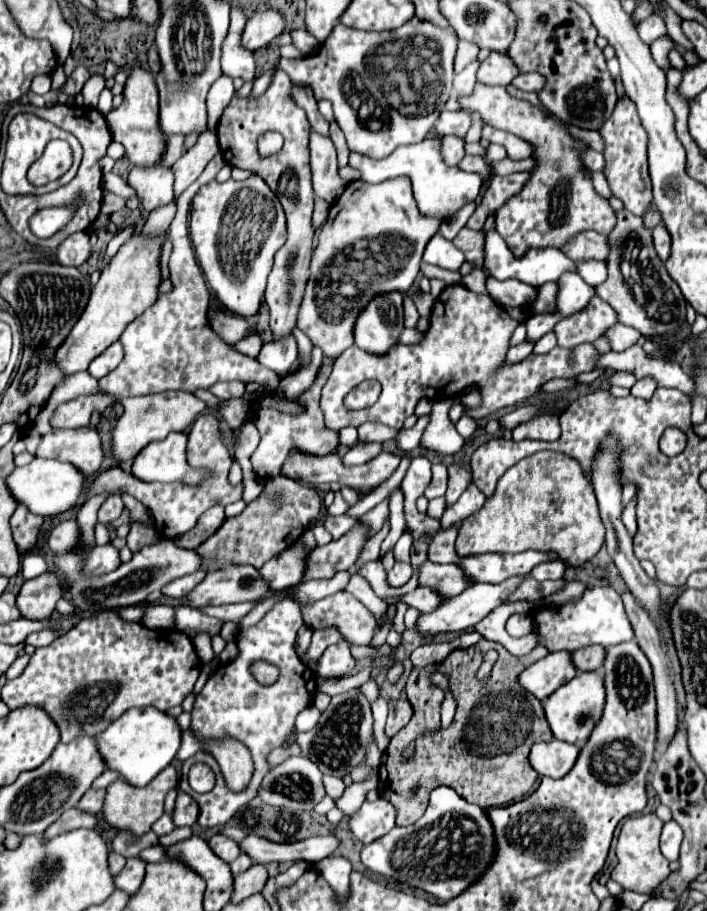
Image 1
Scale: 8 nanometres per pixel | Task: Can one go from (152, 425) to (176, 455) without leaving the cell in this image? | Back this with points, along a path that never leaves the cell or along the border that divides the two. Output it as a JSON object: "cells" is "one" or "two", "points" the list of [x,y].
{"cells":"two","points":[[134,460],[148,444],[165,440],[172,432],[184,433]]}

